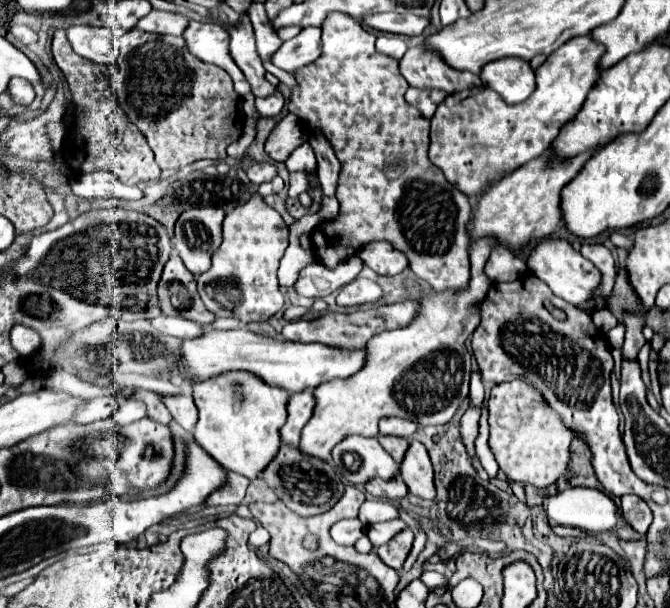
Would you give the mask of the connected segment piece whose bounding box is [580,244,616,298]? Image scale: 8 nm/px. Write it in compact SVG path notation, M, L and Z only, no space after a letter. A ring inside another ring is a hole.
M582 244L580 248L582 256L588 258L602 274L602 280L600 280L600 288L598 288L598 298L600 294L610 294L612 292L612 286L614 286L614 276L616 276L616 268L614 268L614 258L610 254L610 250L604 246L604 244Z

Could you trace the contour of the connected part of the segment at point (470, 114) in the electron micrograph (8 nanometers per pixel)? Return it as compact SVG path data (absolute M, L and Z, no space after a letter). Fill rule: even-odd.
M590 34L572 38L572 42L560 46L534 70L536 90L516 106L508 106L486 86L450 94L430 118L430 162L466 196L478 196L488 182L496 182L514 168L544 154L560 130L576 118L588 92L598 82L602 54L604 46Z

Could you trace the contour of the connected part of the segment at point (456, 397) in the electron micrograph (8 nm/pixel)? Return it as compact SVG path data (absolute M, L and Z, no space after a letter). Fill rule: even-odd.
M494 236L470 240L470 286L466 290L430 292L420 304L416 318L400 330L374 336L368 344L368 366L346 380L324 382L316 388L316 410L304 428L300 450L316 458L330 460L330 450L348 434L378 436L378 422L384 416L408 418L420 426L446 424L468 396L472 356L466 350L468 336L480 324L478 304L488 294L492 282L484 274L484 264L498 246Z

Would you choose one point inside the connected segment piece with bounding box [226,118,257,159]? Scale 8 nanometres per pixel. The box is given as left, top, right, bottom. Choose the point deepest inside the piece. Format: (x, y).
(236, 149)

